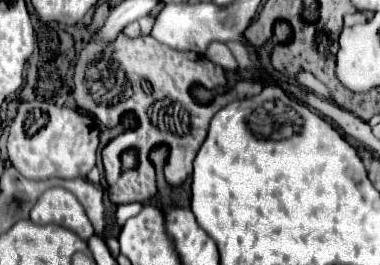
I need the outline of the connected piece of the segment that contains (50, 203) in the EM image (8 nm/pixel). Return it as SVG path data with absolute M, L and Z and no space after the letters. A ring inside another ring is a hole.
M49 188L31 210L35 224L59 224L73 230L81 240L89 240L95 230L79 200L65 188Z

